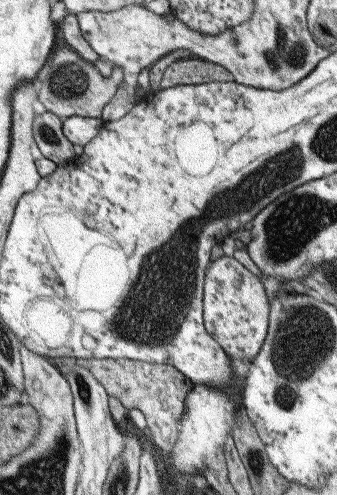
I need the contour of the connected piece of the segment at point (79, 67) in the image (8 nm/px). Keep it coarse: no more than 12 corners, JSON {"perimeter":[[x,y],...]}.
{"perimeter":[[74,49],[38,76],[60,119],[100,118],[122,82],[104,79]]}

